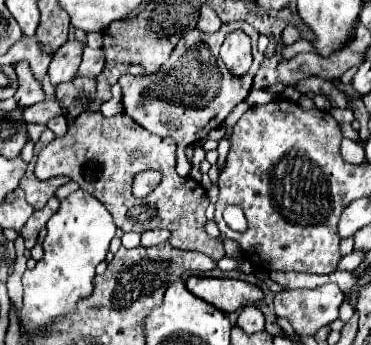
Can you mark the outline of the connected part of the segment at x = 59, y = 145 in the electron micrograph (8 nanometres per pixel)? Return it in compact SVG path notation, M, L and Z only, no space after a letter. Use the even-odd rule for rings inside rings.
M82 112L76 118L76 124L68 128L64 138L52 140L36 160L36 178L48 180L54 176L70 176L80 184L84 192L90 192L98 198L106 210L112 214L114 224L122 232L146 232L154 228L170 230L170 244L178 250L196 250L212 260L224 256L220 240L206 236L206 208L208 198L202 184L180 178L174 170L176 162L176 142L172 138L160 138L130 116L120 114L106 118L100 112ZM140 170L160 170L162 180L146 198L136 198L132 194L132 176Z

